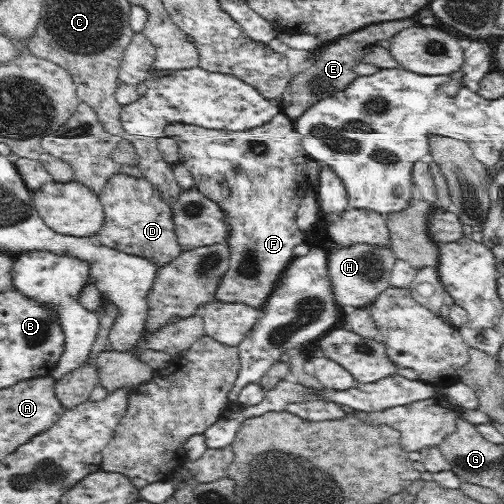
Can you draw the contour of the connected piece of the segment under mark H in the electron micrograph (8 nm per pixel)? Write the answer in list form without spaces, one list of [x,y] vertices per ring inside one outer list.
[[[356,244],[350,247],[334,246],[334,252],[328,254],[327,271],[330,289],[333,292],[336,305],[347,310],[370,306],[379,294],[391,286],[390,273],[396,259],[391,247],[376,247],[368,244]]]

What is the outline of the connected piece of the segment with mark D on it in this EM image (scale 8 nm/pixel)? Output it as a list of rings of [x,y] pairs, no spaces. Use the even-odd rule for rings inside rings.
[[[123,173],[110,175],[98,196],[105,215],[104,224],[97,233],[101,246],[147,258],[158,266],[158,269],[174,261],[174,258],[178,258],[183,252],[175,232],[171,205],[164,202],[160,191],[144,176],[134,178]]]

